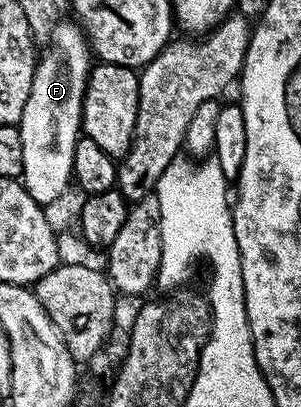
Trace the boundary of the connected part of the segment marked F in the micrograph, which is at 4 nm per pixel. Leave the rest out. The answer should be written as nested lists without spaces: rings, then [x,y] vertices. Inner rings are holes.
[[[60,20],[51,40],[38,54],[33,87],[29,87],[29,99],[25,99],[25,111],[18,124],[23,156],[21,182],[42,207],[61,200],[67,185],[69,189],[72,184],[73,147],[81,136],[83,96],[87,90],[87,74],[92,68],[93,54],[83,30],[74,20]]]

